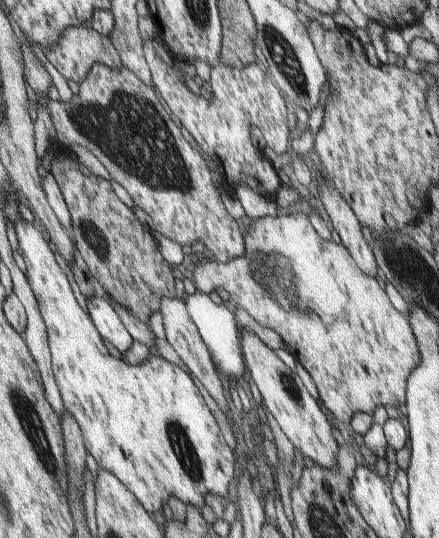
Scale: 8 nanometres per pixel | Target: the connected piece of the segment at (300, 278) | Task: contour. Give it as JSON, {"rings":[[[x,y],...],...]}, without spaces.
{"rings":[[[293,213],[285,216],[277,216],[270,218],[266,216],[252,223],[253,231],[250,231],[245,236],[245,251],[242,256],[234,257],[233,260],[223,262],[214,261],[210,257],[206,257],[203,261],[197,264],[193,269],[193,285],[199,292],[208,295],[212,290],[221,287],[227,291],[229,295],[229,305],[241,307],[245,309],[247,314],[262,327],[267,327],[279,335],[284,345],[288,347],[289,354],[296,359],[299,364],[307,371],[309,377],[313,380],[317,388],[317,397],[323,403],[323,406],[331,412],[335,420],[341,421],[344,425],[350,425],[354,419],[355,413],[365,413],[365,415],[373,415],[375,407],[391,406],[399,412],[402,411],[406,404],[406,388],[409,377],[417,367],[417,343],[413,337],[413,331],[409,329],[407,319],[397,313],[393,309],[393,305],[389,303],[385,291],[375,283],[375,279],[368,274],[364,274],[362,270],[355,265],[354,258],[344,245],[339,245],[335,241],[327,240],[323,237],[323,233],[319,233],[319,229],[315,229],[315,225],[311,225],[311,217],[305,213]]]}

